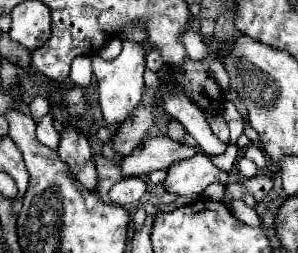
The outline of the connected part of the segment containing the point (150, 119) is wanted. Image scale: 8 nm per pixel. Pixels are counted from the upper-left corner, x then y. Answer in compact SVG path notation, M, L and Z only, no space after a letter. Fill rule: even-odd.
M136 107L134 113L118 127L112 145L114 151L118 153L118 157L126 157L130 155L130 151L134 151L136 145L140 145L142 137L146 135L146 131L152 127L154 123L154 107Z

